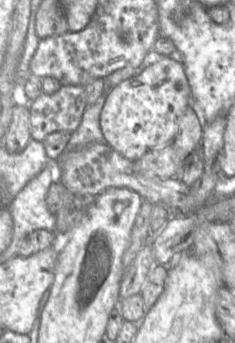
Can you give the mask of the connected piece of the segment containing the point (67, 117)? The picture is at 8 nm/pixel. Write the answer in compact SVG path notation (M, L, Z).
M66 85L53 94L43 92L29 103L31 138L43 141L48 134L56 131L74 132L80 125L87 106L84 86Z

